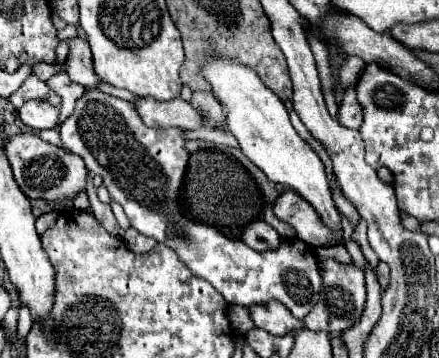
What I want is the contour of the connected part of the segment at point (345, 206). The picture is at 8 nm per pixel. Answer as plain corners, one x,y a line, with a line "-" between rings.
332,176
332,196
334,196
334,202
336,202
340,214
342,214
344,218
348,218
348,222
350,222
352,228
356,230
356,228
358,228
358,222
360,222
360,214
358,214
356,206
354,206
354,204
346,198
346,194
342,192
336,176

